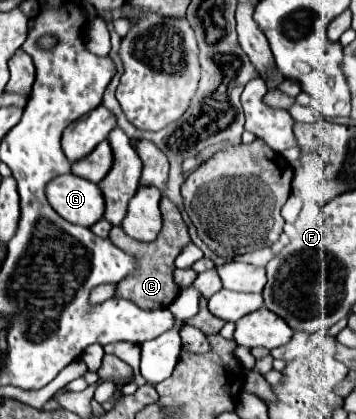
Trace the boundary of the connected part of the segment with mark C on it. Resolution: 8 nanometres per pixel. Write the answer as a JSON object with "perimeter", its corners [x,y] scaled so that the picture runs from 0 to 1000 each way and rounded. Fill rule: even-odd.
{"perimeter":[[[469,470],[452,475],[452,518],[458,518],[458,542],[452,542],[452,561],[441,561],[435,575],[424,580],[390,580],[362,570],[340,542],[317,542],[306,566],[312,575],[346,594],[362,599],[379,618],[385,618],[385,647],[374,656],[362,656],[362,666],[346,666],[329,685],[329,709],[351,709],[362,718],[379,718],[390,733],[402,737],[463,737],[475,733],[475,723],[497,709],[503,685],[486,671],[486,652],[492,644],[492,613],[503,609],[503,599],[514,594],[520,580],[531,580],[531,556],[525,556],[525,537],[514,532],[497,494],[486,484],[475,484]]]}

